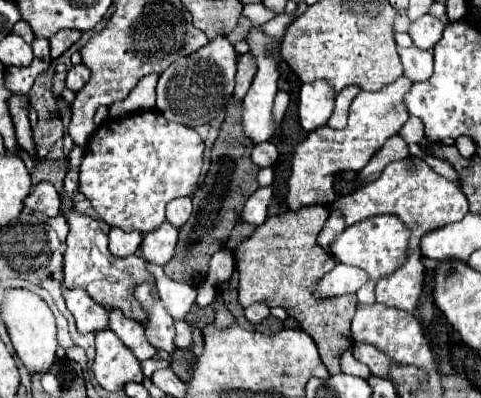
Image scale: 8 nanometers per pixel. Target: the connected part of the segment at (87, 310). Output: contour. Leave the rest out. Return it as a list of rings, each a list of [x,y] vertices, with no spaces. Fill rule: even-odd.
[[[64,289],[64,301],[76,319],[78,333],[102,331],[108,327],[106,309],[100,303],[96,303],[86,291]]]

